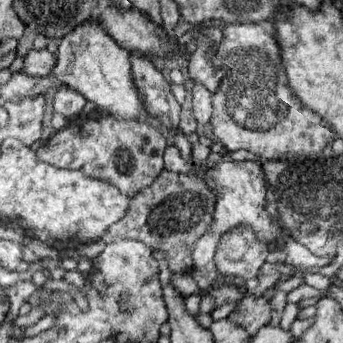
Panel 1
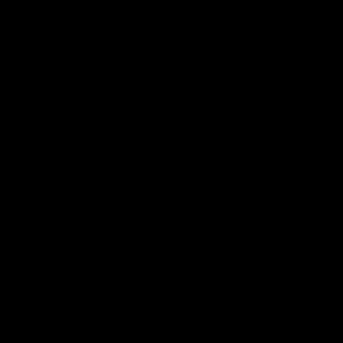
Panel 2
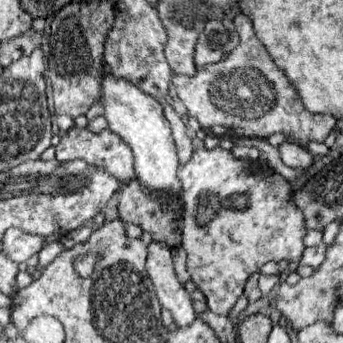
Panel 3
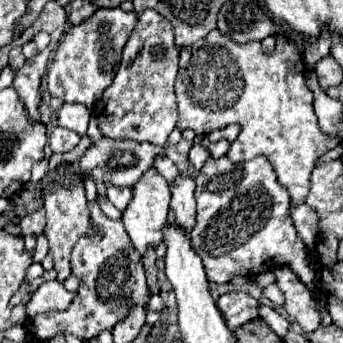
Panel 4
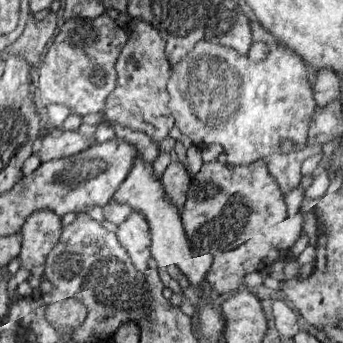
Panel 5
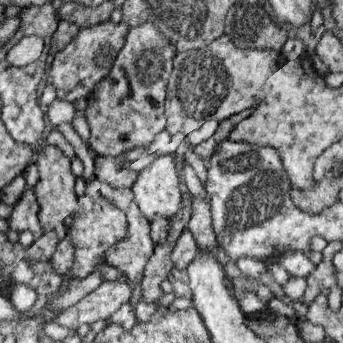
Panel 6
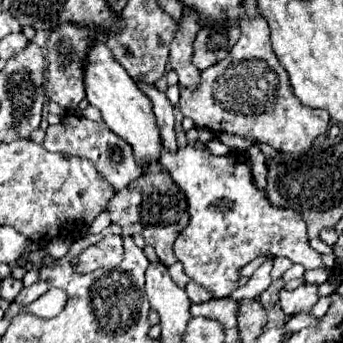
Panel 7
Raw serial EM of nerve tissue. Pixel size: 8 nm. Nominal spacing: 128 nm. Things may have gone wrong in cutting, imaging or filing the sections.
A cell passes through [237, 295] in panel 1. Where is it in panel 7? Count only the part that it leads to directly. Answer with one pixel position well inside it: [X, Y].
[198, 294]

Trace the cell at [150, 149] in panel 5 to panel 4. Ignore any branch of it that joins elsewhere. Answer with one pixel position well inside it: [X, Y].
[165, 167]

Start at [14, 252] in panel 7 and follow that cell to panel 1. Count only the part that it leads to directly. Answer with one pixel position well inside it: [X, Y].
[7, 254]

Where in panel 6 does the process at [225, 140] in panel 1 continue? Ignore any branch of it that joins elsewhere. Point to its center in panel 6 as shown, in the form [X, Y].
[215, 88]

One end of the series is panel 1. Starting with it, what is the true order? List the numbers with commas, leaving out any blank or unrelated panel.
1, 7, 3, 5, 4, 6

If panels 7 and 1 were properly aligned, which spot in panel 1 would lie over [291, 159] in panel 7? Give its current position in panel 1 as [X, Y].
[302, 170]

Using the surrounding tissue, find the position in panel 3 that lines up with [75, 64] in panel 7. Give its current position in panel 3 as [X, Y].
[75, 62]

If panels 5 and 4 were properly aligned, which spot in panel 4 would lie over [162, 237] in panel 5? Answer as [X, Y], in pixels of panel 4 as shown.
[168, 235]

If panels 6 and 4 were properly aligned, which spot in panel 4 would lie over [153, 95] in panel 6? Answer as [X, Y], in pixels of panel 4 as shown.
[160, 86]

